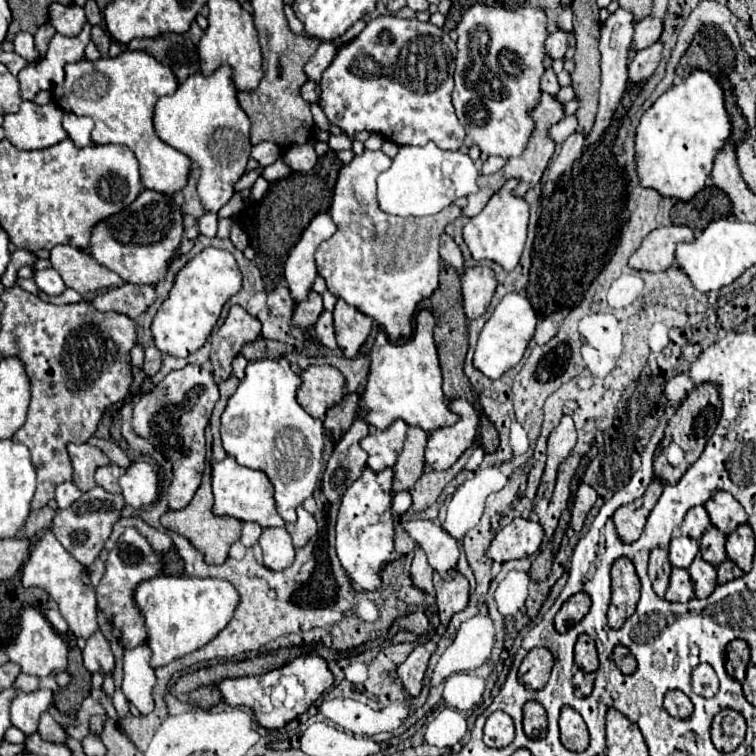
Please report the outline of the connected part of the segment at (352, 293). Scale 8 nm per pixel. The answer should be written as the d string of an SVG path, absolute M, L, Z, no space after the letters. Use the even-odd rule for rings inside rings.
M365 149L363 155L353 157L353 161L339 171L329 209L337 231L331 239L319 245L315 265L317 273L325 279L327 289L337 299L357 307L385 327L387 337L395 343L411 337L411 317L417 303L429 297L439 285L442 268L440 236L445 225L461 215L461 209L449 205L441 213L423 221L417 217L393 217L383 213L377 205L375 181L379 173L389 169L389 165L391 159L383 151Z

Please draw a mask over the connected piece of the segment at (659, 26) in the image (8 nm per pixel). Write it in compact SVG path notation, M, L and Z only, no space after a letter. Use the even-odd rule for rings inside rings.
M645 17L643 21L637 23L637 29L633 33L633 41L631 41L631 49L645 49L649 45L653 45L655 41L659 41L663 31L663 23L655 17Z

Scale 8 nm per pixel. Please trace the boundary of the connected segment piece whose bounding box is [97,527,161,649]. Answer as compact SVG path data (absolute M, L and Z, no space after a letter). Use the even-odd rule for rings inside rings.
M127 527L125 533L115 543L115 547L109 551L109 557L105 561L105 573L97 585L97 607L105 613L105 617L111 621L111 625L115 625L121 631L121 645L125 649L135 649L137 645L147 641L143 615L135 607L133 591L141 581L151 579L161 571L159 559L161 559L161 555L151 549L151 545L145 541L145 537L141 537L137 533L137 529Z

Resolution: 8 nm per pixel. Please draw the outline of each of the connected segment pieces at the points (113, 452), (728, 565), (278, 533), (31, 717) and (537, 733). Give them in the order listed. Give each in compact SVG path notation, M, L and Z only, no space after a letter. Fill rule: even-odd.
M91 437L89 443L95 445L95 447L99 447L99 449L111 459L111 463L115 463L115 465L119 465L119 467L123 467L123 469L127 469L127 467L131 465L129 457L125 455L125 451L123 451L117 443L113 443L113 441L103 441L103 439L97 439L97 437Z
M725 559L725 561L717 567L717 571L719 571L719 577L717 577L717 583L719 583L719 585L723 585L723 583L727 583L727 581L737 579L737 577L743 575L743 571L741 571L731 559Z
M269 527L263 529L259 537L259 547L263 551L263 563L273 569L281 571L291 567L295 557L295 547L291 543L291 535L285 527Z
M37 689L33 693L17 693L11 701L11 723L25 735L37 731L39 715L51 705L51 689Z
M529 701L523 707L523 731L529 739L541 739L547 733L547 713L537 701Z

